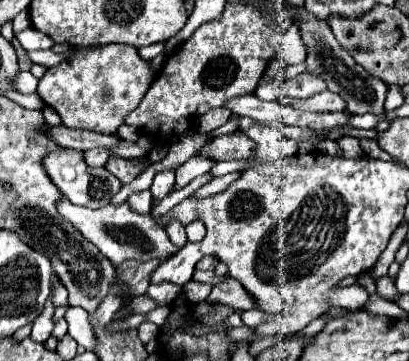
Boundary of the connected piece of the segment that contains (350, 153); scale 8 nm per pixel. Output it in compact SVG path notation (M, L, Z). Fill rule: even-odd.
M342 137L342 139L338 141L338 145L340 145L340 149L342 149L342 153L344 153L346 157L360 157L360 155L364 155L364 151L362 151L360 145L358 145L358 139Z

